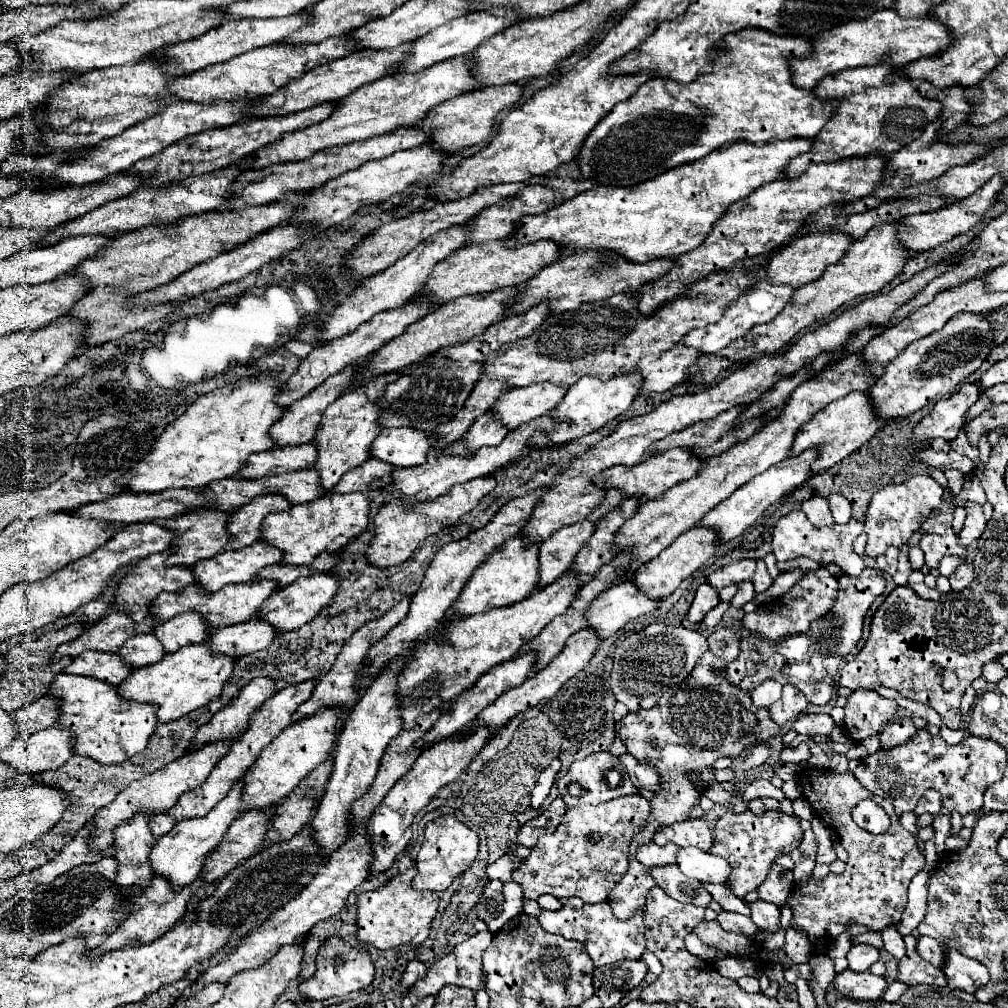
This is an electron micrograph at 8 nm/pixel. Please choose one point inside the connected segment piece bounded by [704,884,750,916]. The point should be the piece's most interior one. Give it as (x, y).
(723, 895)

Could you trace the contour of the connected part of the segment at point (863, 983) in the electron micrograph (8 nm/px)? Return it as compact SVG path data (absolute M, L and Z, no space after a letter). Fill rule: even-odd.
M844 970L836 974L832 986L838 994L850 1000L876 1000L884 994L888 984L884 976L874 976L872 972L858 974L852 970Z

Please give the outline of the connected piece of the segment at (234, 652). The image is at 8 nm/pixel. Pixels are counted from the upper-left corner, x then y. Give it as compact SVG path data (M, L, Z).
M252 618L250 622L244 622L244 624L210 630L210 640L212 640L214 652L240 658L240 656L246 656L270 646L270 642L278 634L280 632L268 620Z

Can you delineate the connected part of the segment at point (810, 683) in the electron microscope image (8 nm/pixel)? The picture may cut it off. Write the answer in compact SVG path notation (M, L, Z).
M864 568L860 576L840 576L838 584L840 588L834 610L830 610L826 618L818 618L806 634L786 638L784 642L766 642L758 634L750 634L746 628L742 628L740 654L728 666L730 682L742 690L754 690L758 684L772 678L780 684L798 686L810 704L824 706L834 696L834 678L838 674L838 666L844 656L856 648L862 634L864 614L876 596L884 592L886 580L874 568Z

